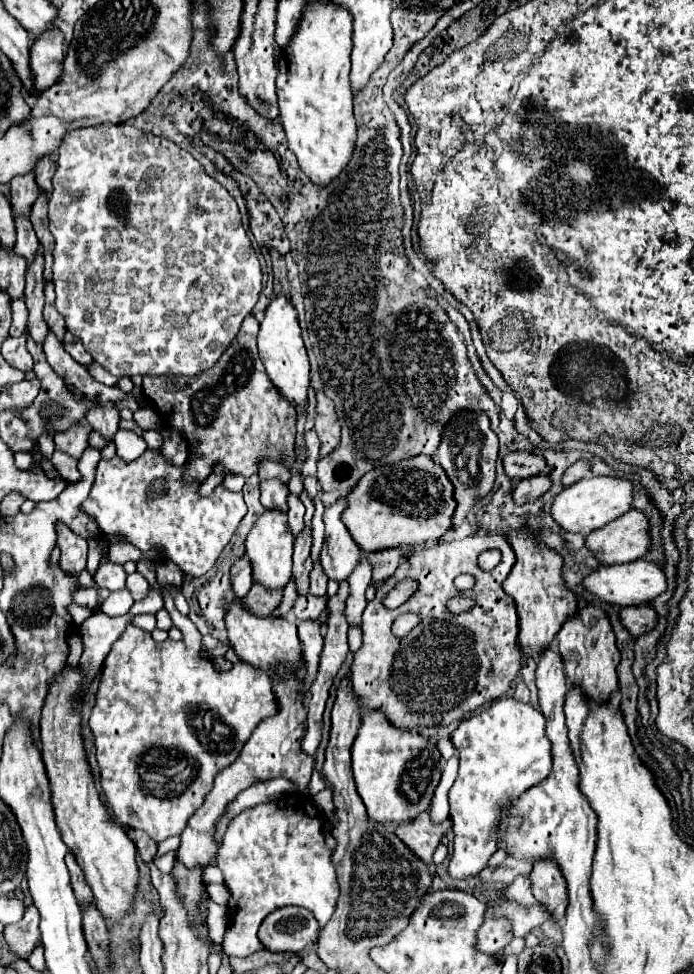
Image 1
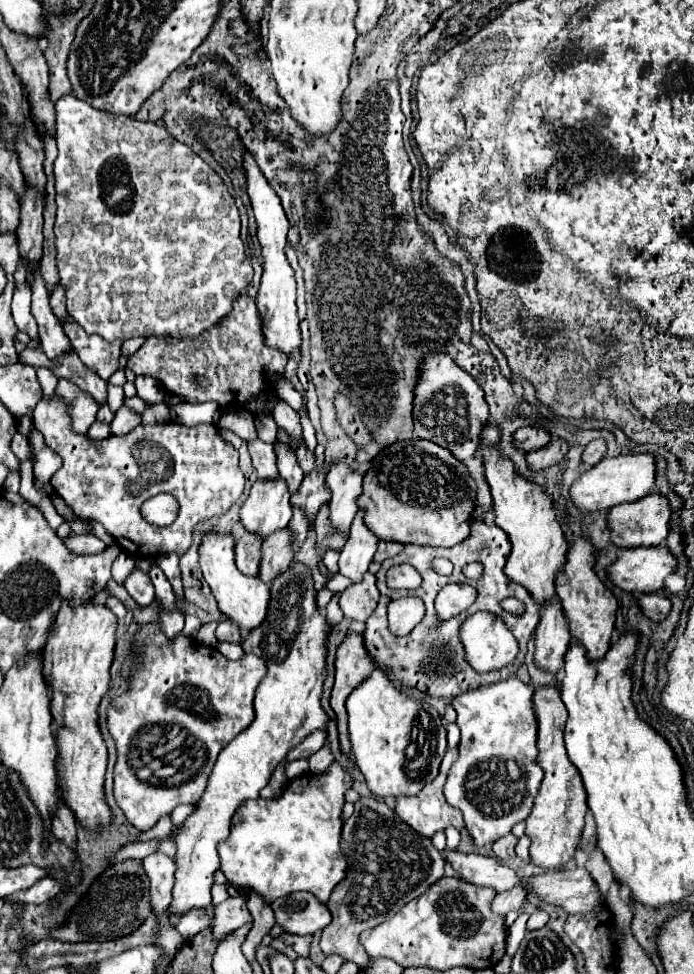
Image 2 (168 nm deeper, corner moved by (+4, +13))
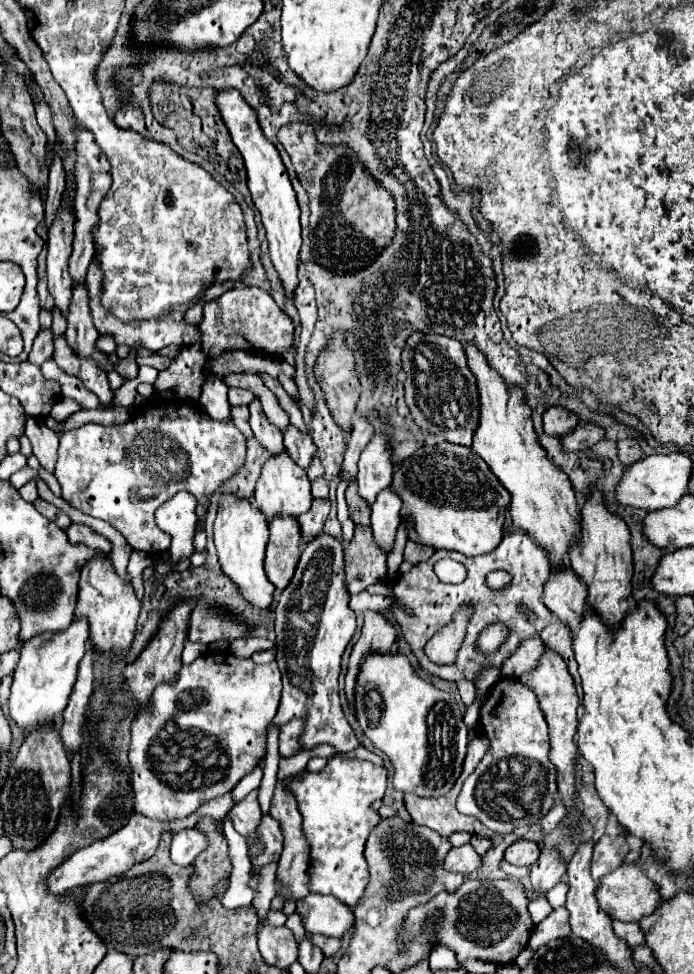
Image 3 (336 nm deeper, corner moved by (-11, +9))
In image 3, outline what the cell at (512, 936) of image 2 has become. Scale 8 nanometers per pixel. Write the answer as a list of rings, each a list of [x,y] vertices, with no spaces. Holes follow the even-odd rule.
[[[560,883],[560,885],[556,885],[554,889],[550,889],[548,895],[546,895],[550,907],[552,907],[552,909],[562,907],[564,901],[566,901],[566,893],[568,893],[568,885],[566,885],[566,883]]]

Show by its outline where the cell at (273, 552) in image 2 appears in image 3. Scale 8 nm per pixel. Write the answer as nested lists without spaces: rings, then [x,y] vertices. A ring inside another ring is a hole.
[[[312,501],[312,507],[308,513],[298,517],[300,523],[300,533],[302,533],[302,543],[310,543],[322,533],[322,527],[326,523],[330,511],[330,501]]]

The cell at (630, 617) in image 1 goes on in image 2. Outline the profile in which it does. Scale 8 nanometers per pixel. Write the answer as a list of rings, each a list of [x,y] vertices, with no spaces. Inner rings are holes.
[[[653,593],[653,595],[643,595],[639,599],[639,605],[643,609],[643,613],[651,619],[651,621],[663,621],[669,611],[671,611],[671,601],[663,595],[663,593]]]

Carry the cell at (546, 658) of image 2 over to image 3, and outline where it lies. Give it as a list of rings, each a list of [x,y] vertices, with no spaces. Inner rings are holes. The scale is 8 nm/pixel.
[[[554,571],[544,585],[544,605],[574,633],[586,613],[584,583],[572,571]]]

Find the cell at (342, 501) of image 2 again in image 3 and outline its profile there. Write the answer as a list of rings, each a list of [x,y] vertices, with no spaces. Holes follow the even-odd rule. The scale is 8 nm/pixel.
[[[374,435],[358,461],[358,495],[372,507],[376,495],[392,481],[392,461],[386,449],[386,437]]]

